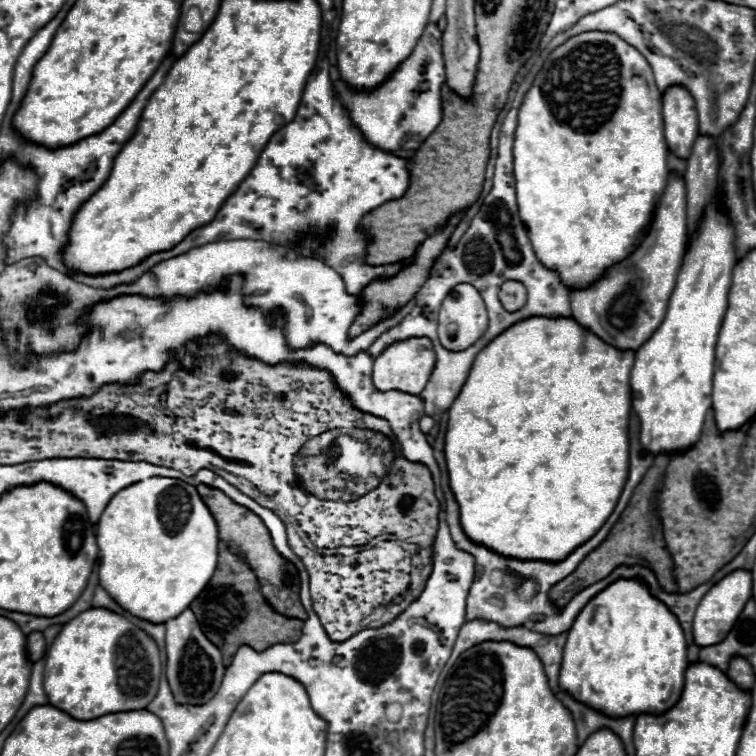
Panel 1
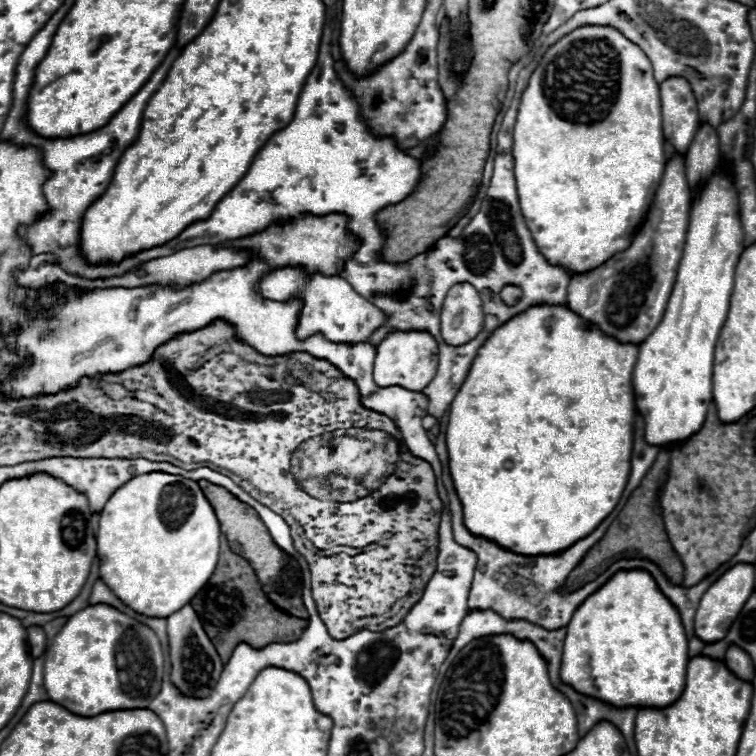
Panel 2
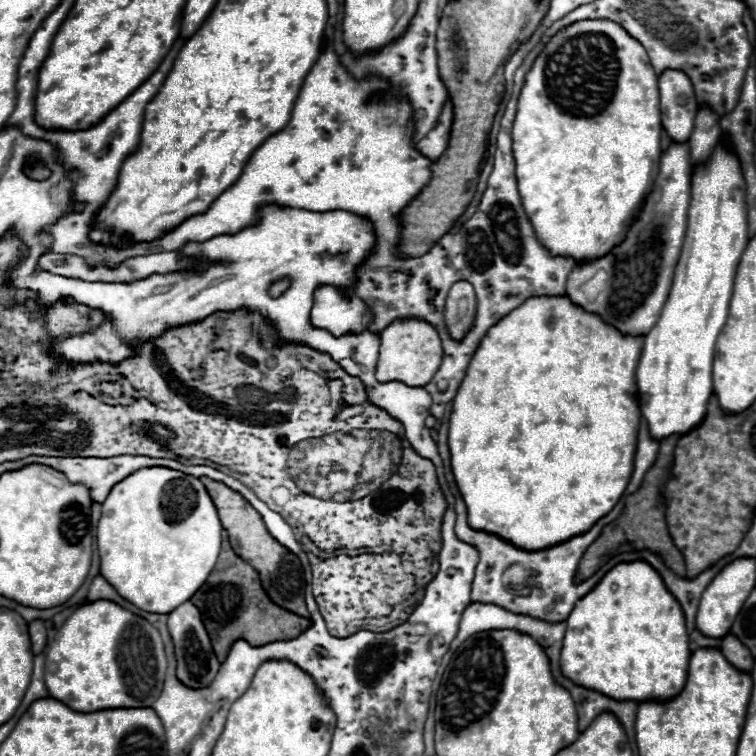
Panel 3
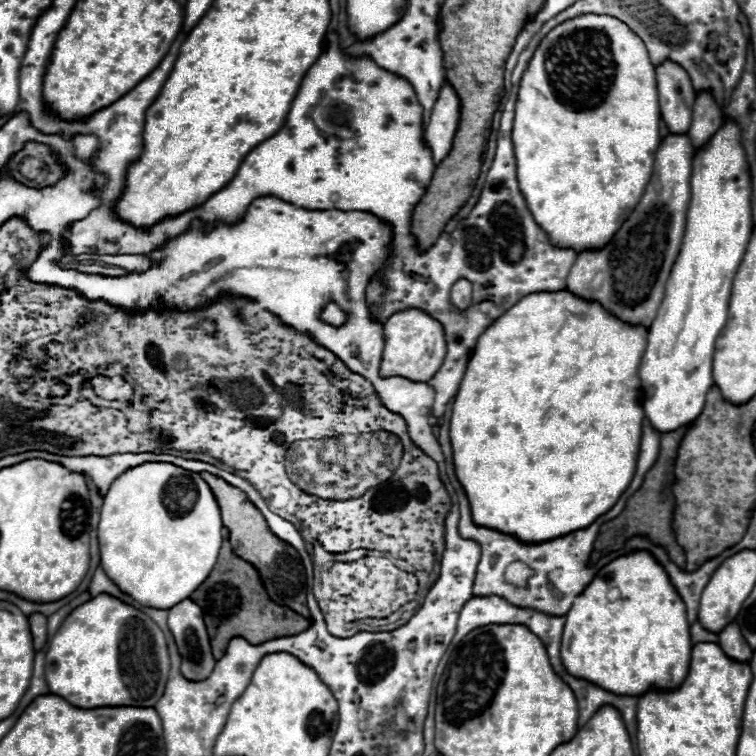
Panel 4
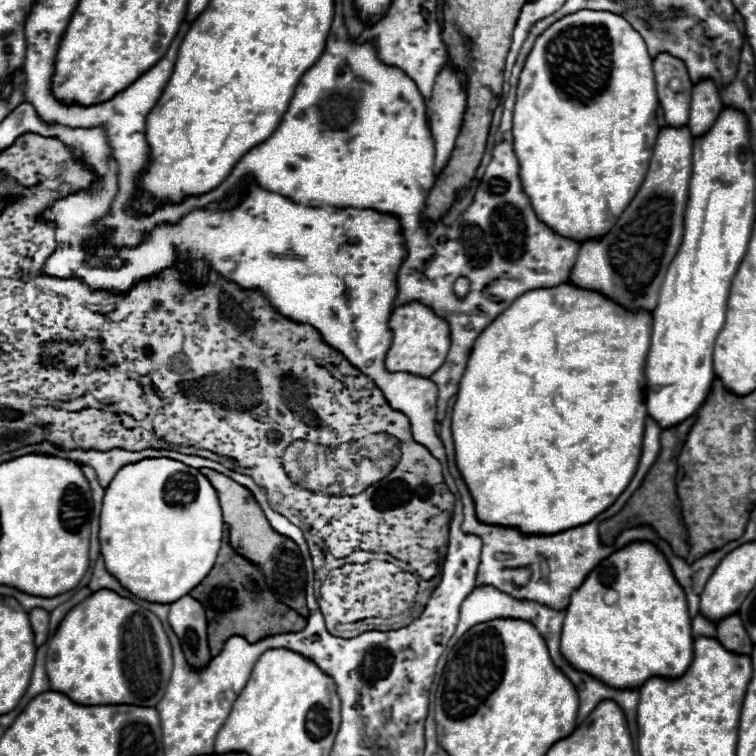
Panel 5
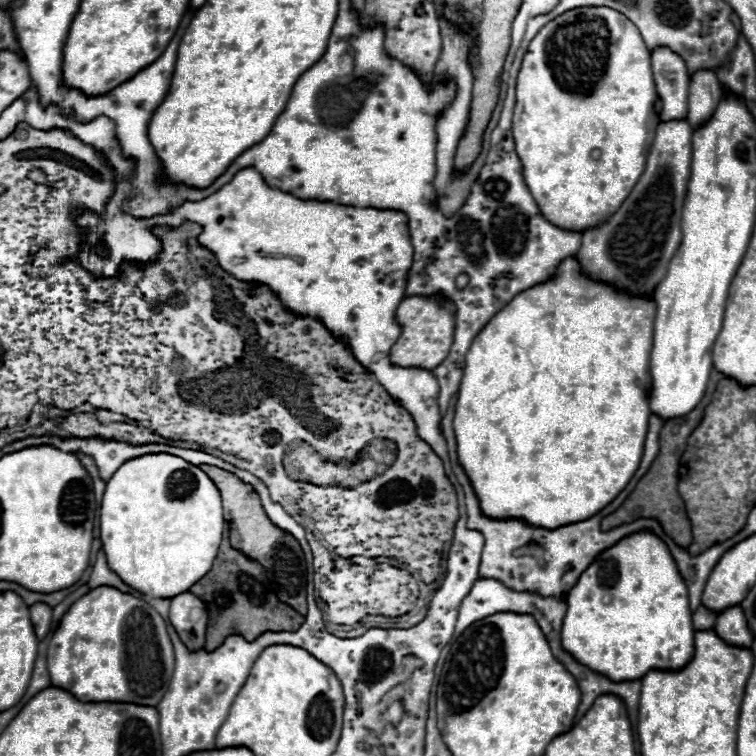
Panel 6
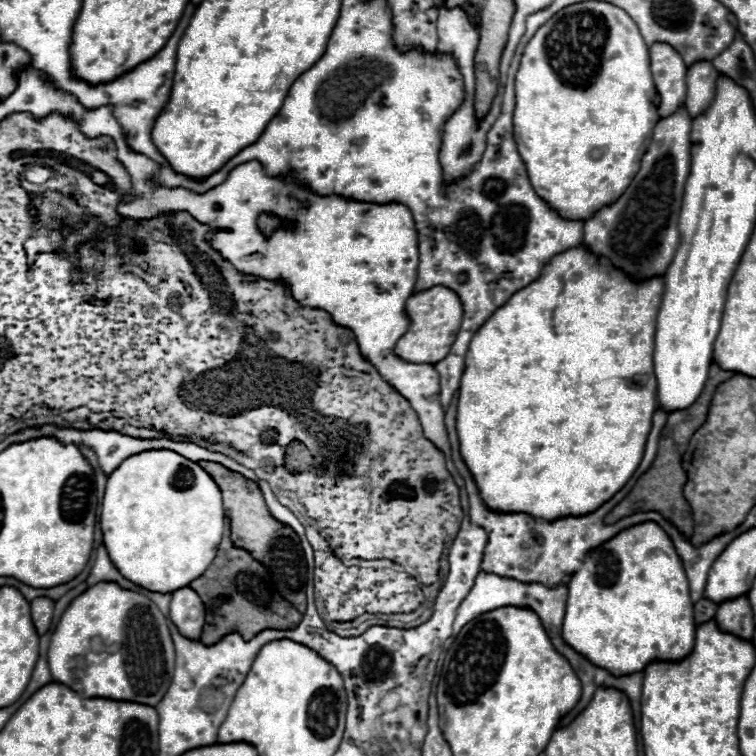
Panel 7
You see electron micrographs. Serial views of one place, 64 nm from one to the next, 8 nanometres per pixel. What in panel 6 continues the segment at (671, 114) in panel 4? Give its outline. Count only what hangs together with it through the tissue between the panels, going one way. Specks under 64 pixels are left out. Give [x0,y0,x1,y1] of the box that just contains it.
[650,48,690,120]

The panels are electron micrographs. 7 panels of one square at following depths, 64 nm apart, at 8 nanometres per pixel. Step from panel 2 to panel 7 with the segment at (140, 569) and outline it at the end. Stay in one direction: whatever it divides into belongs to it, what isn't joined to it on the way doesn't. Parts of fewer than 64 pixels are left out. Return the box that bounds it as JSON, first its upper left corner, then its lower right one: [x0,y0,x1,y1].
[100,450,224,592]

